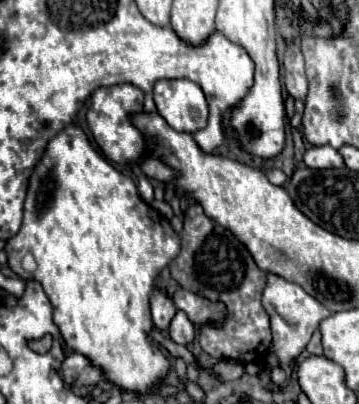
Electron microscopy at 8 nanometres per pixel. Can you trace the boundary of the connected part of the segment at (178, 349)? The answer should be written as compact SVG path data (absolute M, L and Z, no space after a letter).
M154 330L152 332L152 336L154 336L154 340L158 342L158 344L162 344L172 356L178 356L178 358L184 358L184 362L186 364L192 364L192 366L196 366L196 358L192 356L192 352L186 348L186 346L180 346L180 344L174 344L172 340L168 340L168 338L164 338L158 330Z

